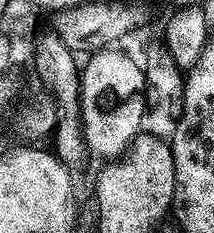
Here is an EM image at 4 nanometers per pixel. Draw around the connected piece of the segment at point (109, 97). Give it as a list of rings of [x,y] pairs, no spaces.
[[[105,49],[96,52],[83,75],[84,87],[81,90],[79,111],[85,130],[85,139],[90,154],[101,157],[103,161],[115,161],[129,152],[129,149],[141,132],[143,115],[147,103],[147,81],[144,66],[136,59],[125,55],[118,49]]]

